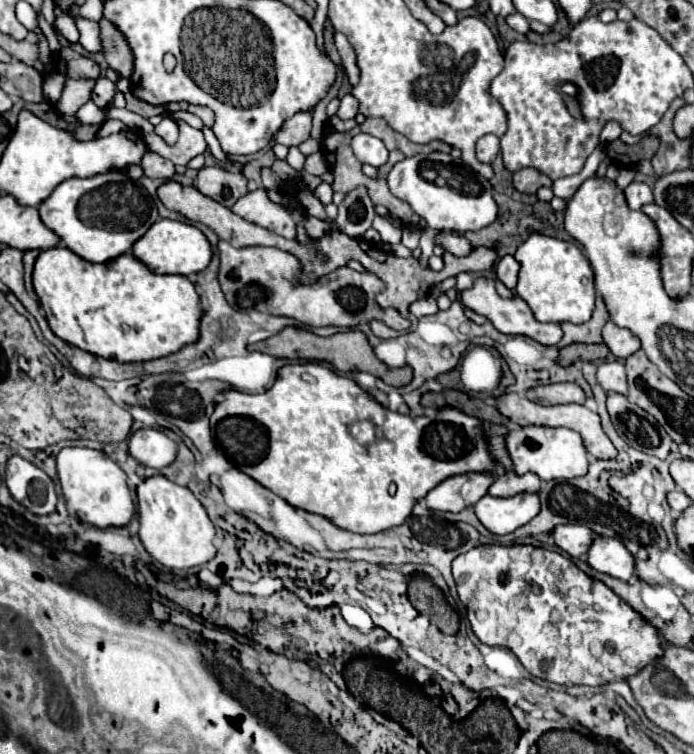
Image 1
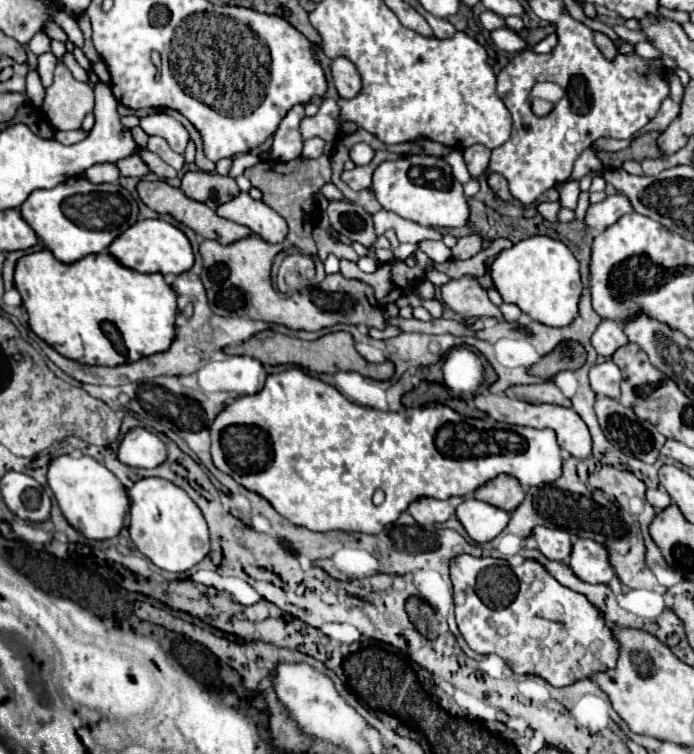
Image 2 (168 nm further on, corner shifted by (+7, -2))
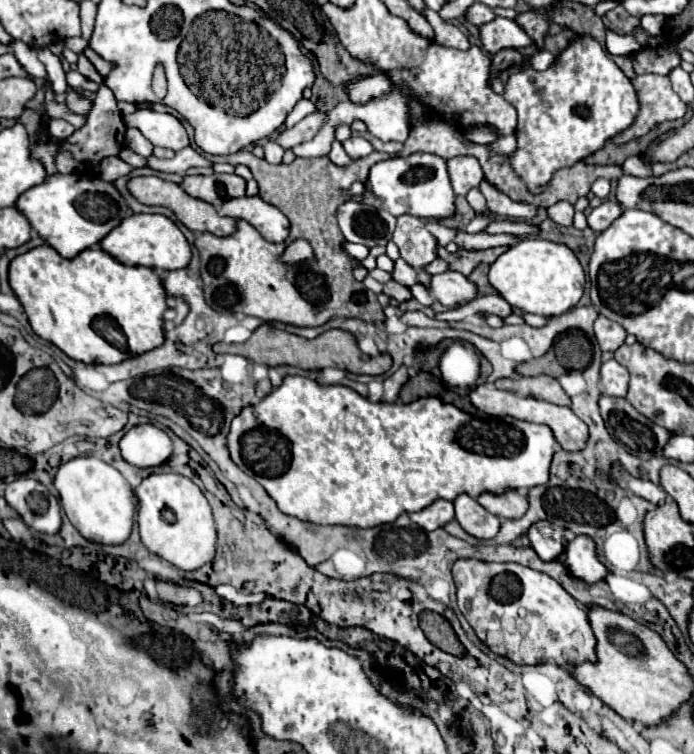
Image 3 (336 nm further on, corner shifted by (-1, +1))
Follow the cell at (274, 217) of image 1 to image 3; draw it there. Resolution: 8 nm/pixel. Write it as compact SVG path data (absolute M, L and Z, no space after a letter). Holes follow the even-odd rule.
M243 196L227 200L219 214L249 222L269 242L283 242L289 236L287 216L273 204L265 202L261 196Z

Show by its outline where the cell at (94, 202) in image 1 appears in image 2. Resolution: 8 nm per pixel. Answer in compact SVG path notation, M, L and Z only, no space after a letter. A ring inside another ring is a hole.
M69 177L53 189L33 191L21 205L21 217L61 263L75 263L89 253L105 251L117 235L139 219L139 209L119 183L93 185L83 177Z

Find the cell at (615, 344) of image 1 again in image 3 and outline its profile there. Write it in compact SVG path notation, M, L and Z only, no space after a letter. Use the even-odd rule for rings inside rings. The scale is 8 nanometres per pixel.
M599 316L595 320L595 338L603 352L615 352L619 346L625 344L627 332L625 332L625 328L621 328L621 324L617 324L605 316Z

